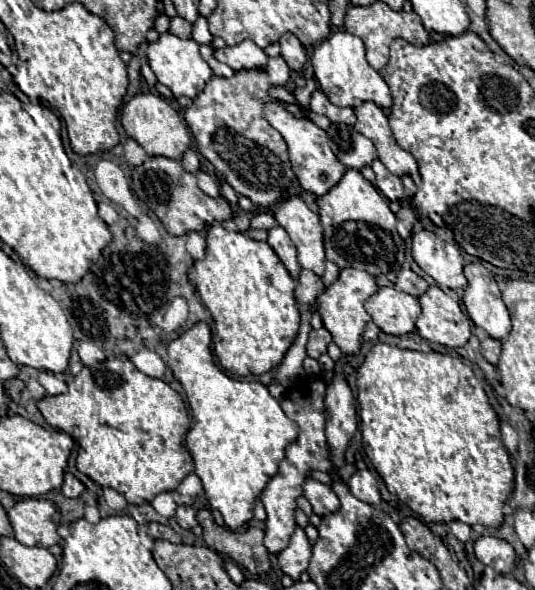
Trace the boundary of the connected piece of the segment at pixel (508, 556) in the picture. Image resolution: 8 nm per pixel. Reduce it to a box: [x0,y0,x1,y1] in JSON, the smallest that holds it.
[475,536,515,574]

